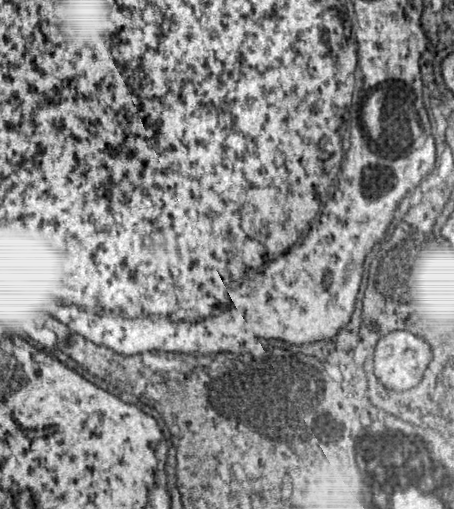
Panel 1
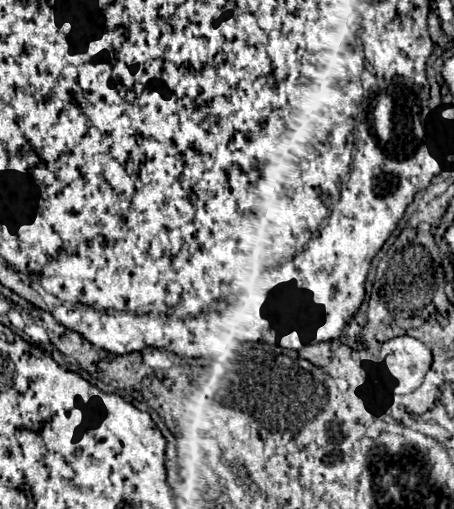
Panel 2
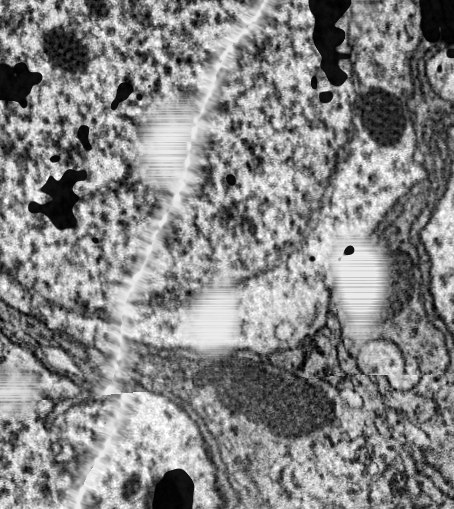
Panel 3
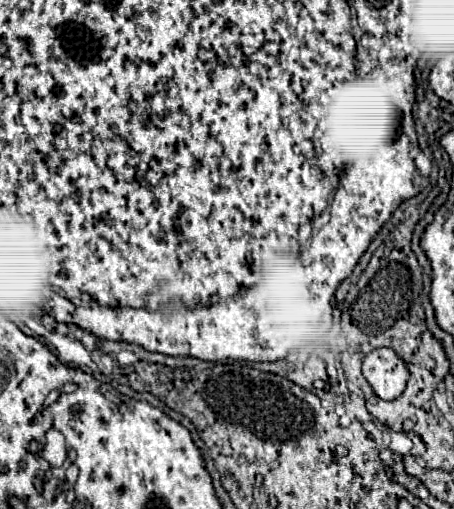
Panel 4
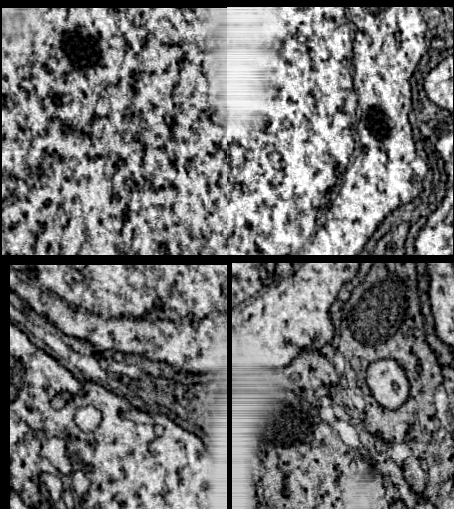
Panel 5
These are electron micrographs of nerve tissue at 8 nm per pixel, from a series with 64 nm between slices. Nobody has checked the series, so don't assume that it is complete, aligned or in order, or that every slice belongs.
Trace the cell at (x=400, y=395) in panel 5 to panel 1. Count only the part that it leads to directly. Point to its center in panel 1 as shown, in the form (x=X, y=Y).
(x=401, y=359)

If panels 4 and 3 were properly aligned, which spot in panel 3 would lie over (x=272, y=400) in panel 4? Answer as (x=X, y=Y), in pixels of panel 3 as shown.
(x=285, y=392)

